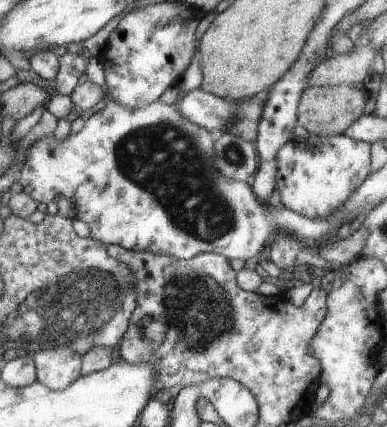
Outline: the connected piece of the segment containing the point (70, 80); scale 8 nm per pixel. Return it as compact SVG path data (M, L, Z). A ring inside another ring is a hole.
M61 50L58 53L58 70L53 81L50 83L51 92L68 96L77 85L79 75L87 69L89 58L80 53L72 54Z

